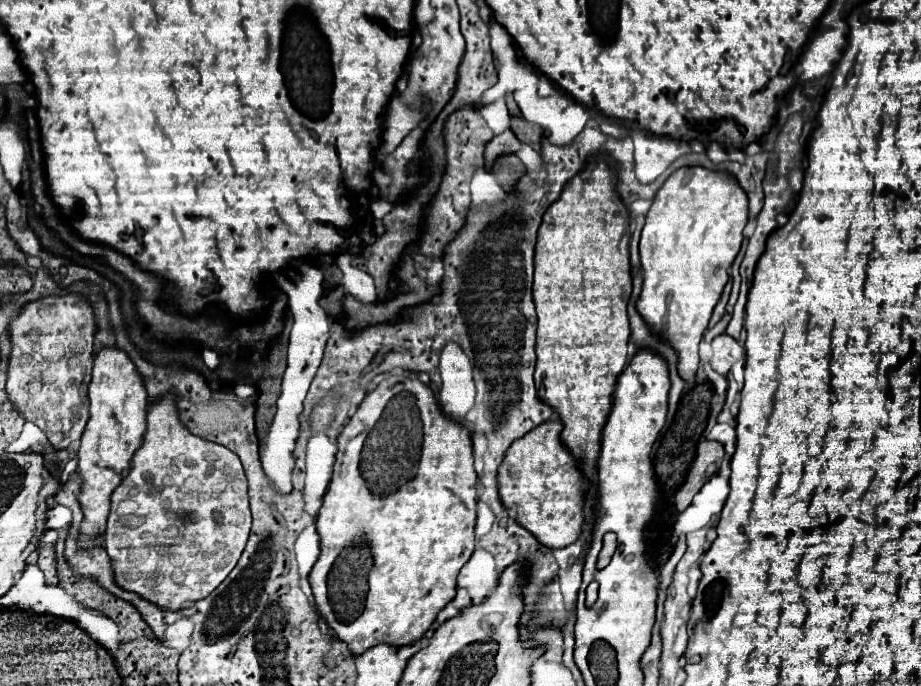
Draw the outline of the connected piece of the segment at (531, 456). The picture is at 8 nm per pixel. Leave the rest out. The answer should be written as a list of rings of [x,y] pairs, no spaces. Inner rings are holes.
[[[549,420],[533,428],[533,432],[513,442],[513,448],[507,450],[499,466],[499,492],[501,492],[501,500],[505,508],[515,508],[515,514],[517,514],[515,520],[523,528],[527,528],[547,548],[563,548],[573,544],[579,538],[583,522],[585,522],[585,502],[589,492],[589,480],[577,468],[577,460],[573,458],[569,448],[563,444],[561,430],[563,430],[561,420]]]

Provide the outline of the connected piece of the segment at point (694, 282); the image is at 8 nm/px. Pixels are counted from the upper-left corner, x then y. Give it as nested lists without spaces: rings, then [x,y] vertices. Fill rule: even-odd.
[[[703,166],[675,170],[659,188],[647,212],[639,242],[643,290],[637,310],[679,352],[679,374],[689,386],[699,368],[699,342],[729,280],[727,270],[741,248],[747,218],[749,198],[737,180],[729,172],[715,172]]]

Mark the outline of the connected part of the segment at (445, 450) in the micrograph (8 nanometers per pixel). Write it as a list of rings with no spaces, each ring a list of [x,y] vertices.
[[[405,372],[403,376],[385,376],[375,390],[367,392],[363,402],[359,404],[357,412],[349,418],[347,426],[337,438],[339,450],[337,450],[337,460],[333,468],[333,478],[329,484],[327,494],[323,496],[323,506],[317,514],[317,532],[321,536],[321,554],[319,560],[315,562],[309,582],[313,588],[313,596],[317,602],[317,608],[321,616],[327,620],[329,628],[335,632],[339,640],[345,640],[349,644],[349,650],[353,654],[361,654],[371,646],[377,644],[391,644],[391,646],[403,646],[419,640],[433,620],[437,618],[439,610],[453,600],[455,588],[457,588],[457,574],[463,568],[463,564],[471,558],[471,552],[475,548],[475,516],[477,516],[477,472],[473,468],[473,444],[471,444],[471,432],[465,424],[455,422],[449,418],[437,398],[431,386],[423,384],[419,380],[419,374]]]

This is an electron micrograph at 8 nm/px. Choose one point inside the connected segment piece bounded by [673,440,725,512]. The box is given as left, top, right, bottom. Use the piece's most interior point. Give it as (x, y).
(709, 454)

